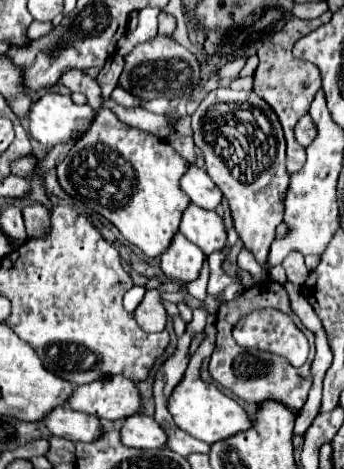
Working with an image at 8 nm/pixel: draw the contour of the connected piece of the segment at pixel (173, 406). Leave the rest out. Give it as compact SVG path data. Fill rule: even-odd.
M208 317L206 327L204 327L202 333L204 333L204 339L202 339L198 351L194 353L194 357L192 357L188 369L186 369L186 375L184 375L182 381L174 387L174 391L172 391L170 399L168 399L168 411L170 411L172 419L174 419L174 423L176 423L182 431L194 435L194 437L200 439L200 441L206 441L208 445L212 445L214 441L226 439L226 437L230 437L230 435L234 435L234 433L238 433L238 431L248 429L248 427L250 427L250 419L246 417L244 409L242 409L232 397L224 395L216 385L202 381L202 377L200 377L200 365L202 365L204 357L208 357L208 355L212 353L214 343L216 343L216 335L218 335L214 317Z

